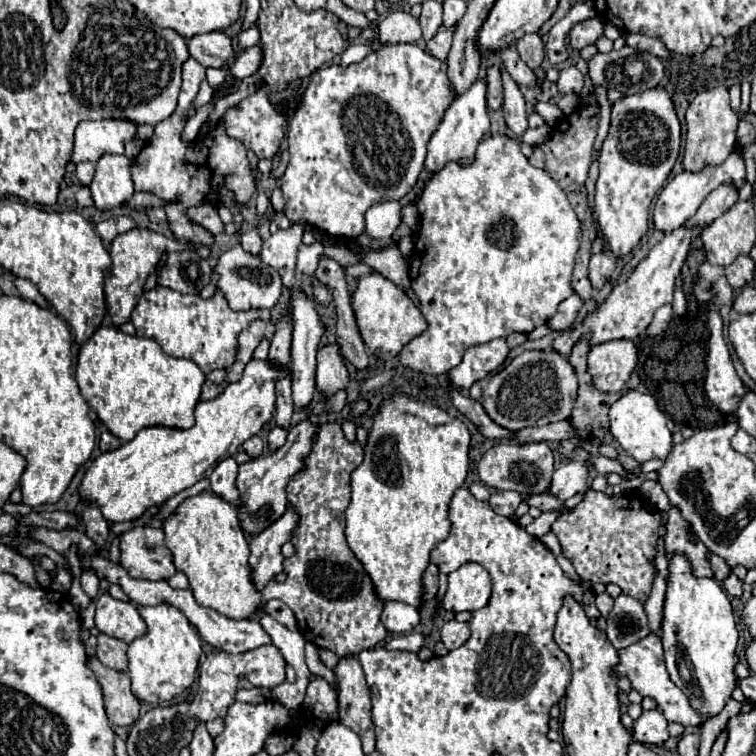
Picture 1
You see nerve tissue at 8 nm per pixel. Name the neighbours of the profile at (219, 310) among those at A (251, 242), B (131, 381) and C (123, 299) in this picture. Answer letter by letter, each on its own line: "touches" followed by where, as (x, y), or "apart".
A: apart
B: touches (169, 354)
C: touches (134, 306)

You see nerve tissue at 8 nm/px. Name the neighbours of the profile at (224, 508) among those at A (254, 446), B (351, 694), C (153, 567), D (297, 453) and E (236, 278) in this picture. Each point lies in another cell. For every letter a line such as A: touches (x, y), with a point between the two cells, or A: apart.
A: apart
B: apart
C: touches (169, 549)
D: touches (240, 524)
E: apart

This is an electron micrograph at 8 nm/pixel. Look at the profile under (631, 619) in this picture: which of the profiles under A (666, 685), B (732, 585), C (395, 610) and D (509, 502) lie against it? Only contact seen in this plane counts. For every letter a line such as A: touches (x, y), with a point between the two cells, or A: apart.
A: touches (634, 642)
B: apart
C: apart
D: apart

